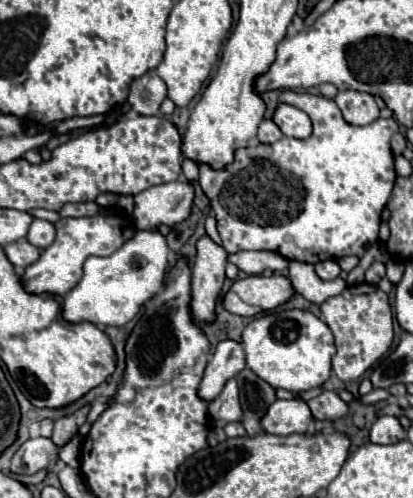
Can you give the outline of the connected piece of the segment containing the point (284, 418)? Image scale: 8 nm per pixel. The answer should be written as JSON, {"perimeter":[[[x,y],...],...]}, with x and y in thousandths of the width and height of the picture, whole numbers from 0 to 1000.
{"perimeter":[[[671,801],[632,837],[632,857],[661,873],[738,869],[753,845],[753,825],[729,801]]]}

